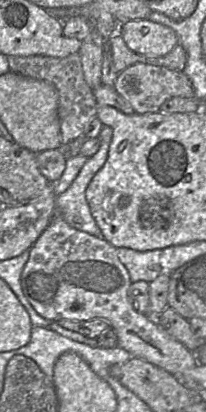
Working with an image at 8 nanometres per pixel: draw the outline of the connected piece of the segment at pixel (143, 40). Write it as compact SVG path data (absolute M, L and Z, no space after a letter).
M149 19L120 23L117 32L131 51L147 57L164 56L179 44L173 29Z

